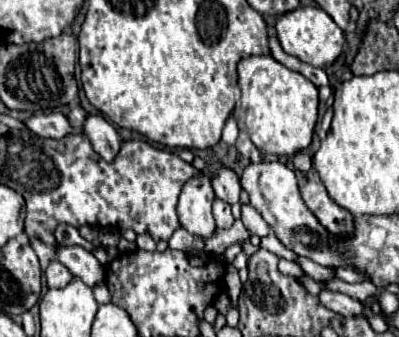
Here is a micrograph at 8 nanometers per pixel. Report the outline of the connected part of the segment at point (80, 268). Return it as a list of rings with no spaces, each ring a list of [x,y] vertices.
[[[58,244],[58,246],[56,246],[56,256],[58,256],[58,260],[60,260],[76,278],[80,278],[86,286],[94,288],[98,282],[104,282],[104,272],[106,272],[106,268],[94,258],[92,252],[84,250],[82,246]]]

